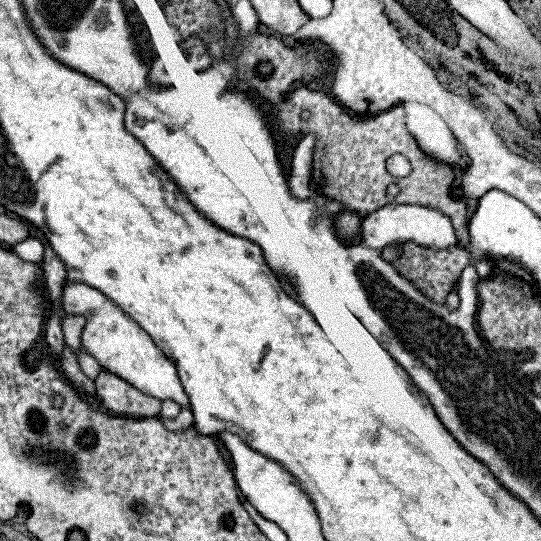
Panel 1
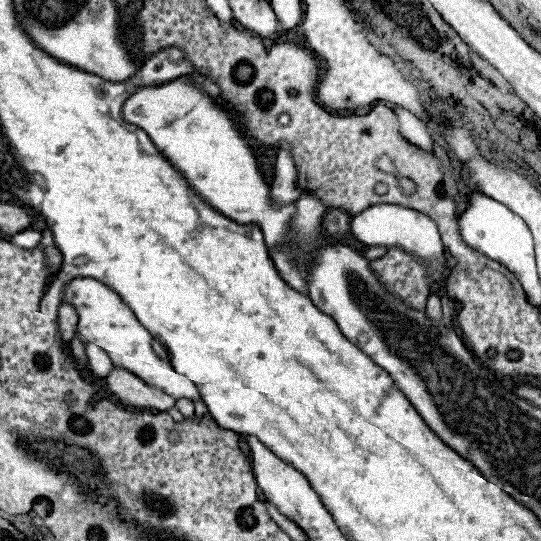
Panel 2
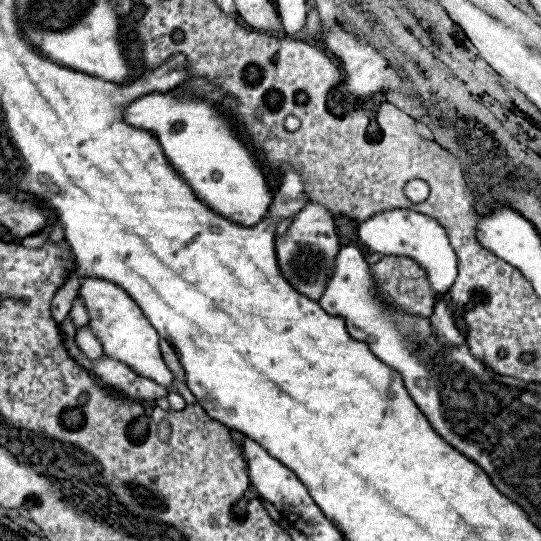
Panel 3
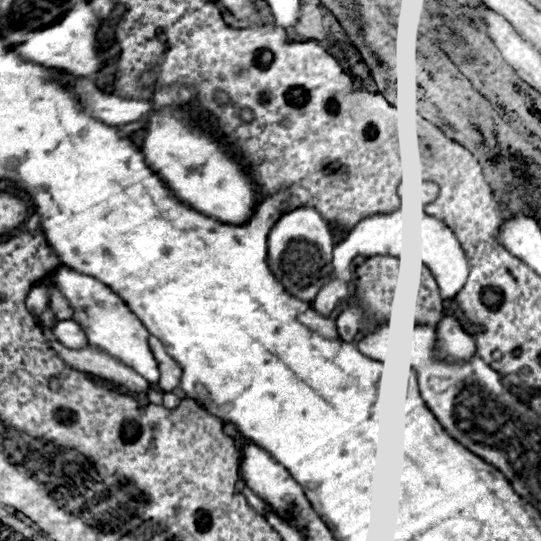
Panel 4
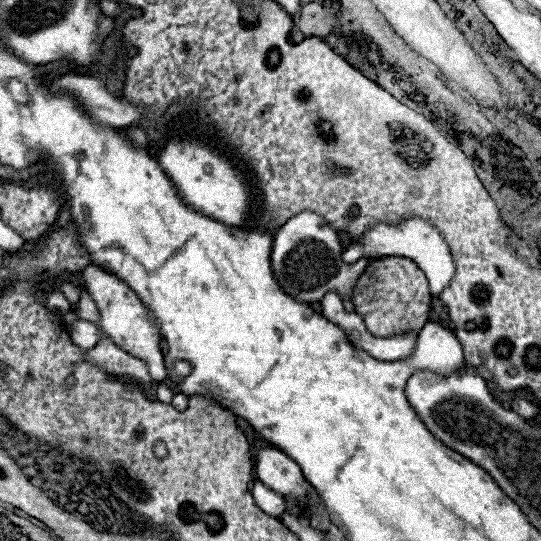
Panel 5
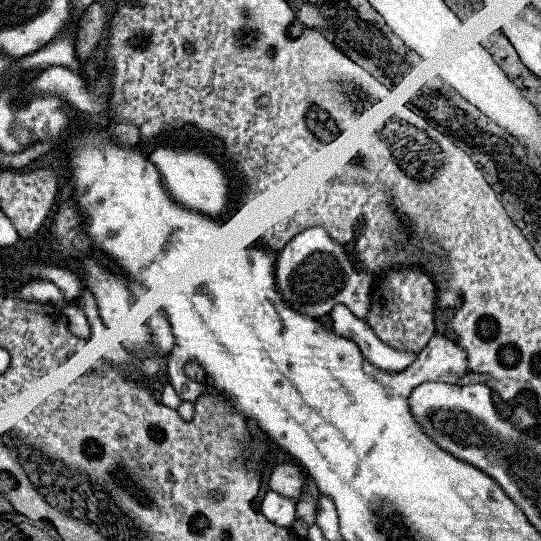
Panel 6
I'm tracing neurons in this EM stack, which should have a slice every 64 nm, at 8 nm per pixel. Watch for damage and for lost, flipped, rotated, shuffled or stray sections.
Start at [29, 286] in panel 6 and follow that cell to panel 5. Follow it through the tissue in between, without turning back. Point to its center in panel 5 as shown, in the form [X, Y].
[59, 304]

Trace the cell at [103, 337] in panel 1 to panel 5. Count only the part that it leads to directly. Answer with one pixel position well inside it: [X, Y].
[123, 318]

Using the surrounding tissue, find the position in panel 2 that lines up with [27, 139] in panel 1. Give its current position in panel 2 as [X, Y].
[25, 130]

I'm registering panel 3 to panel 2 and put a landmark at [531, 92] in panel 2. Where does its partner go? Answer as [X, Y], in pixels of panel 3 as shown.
[540, 96]

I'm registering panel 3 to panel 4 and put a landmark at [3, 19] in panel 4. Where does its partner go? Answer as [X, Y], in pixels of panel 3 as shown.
[14, 20]

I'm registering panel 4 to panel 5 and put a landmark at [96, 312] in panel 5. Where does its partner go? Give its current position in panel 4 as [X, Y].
[75, 309]

